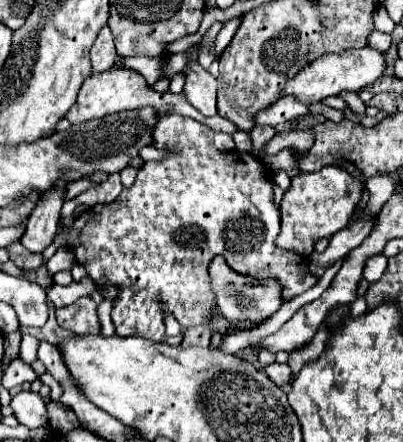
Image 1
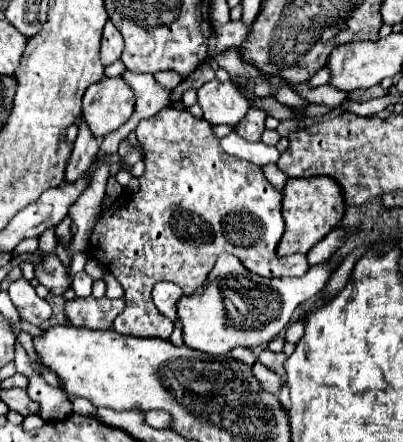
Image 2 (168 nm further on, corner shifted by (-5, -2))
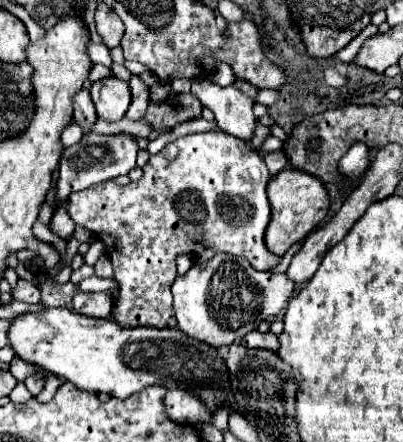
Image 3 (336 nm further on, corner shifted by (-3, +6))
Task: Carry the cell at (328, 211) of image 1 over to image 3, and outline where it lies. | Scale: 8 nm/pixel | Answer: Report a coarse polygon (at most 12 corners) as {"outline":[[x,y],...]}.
{"outline":[[284,168],[268,184],[272,254],[302,242],[328,214],[320,178]]}

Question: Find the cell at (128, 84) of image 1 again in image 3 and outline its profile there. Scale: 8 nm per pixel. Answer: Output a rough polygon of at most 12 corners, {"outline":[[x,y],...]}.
{"outline":[[116,76],[90,84],[98,118],[116,122],[130,106],[130,84]]}

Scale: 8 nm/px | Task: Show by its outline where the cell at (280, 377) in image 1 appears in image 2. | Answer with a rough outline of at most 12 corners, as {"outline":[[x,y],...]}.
{"outline":[[268,348],[258,354],[266,368],[284,376],[284,352],[270,352]]}

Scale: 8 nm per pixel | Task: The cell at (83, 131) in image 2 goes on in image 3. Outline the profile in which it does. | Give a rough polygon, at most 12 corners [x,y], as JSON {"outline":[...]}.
{"outline":[[84,88],[74,100],[74,122],[84,134],[92,130],[98,116]]}

